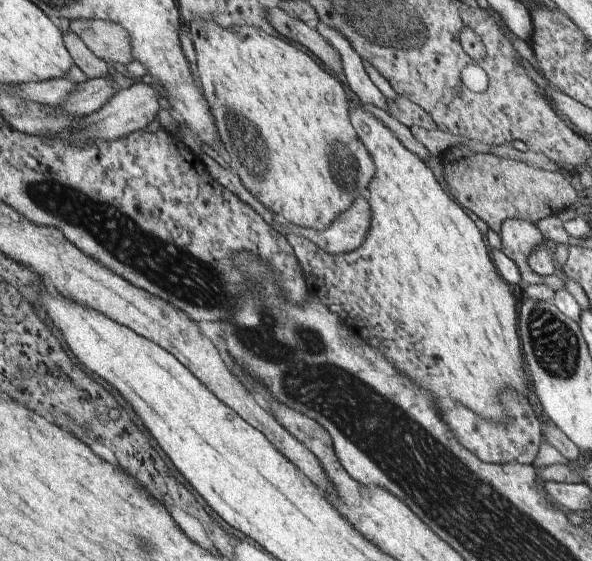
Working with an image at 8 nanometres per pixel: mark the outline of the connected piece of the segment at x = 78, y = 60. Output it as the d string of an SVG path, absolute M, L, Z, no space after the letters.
M72 29L66 30L66 33L63 34L63 41L66 43L76 66L86 74L88 79L108 75L107 62L98 58Z

